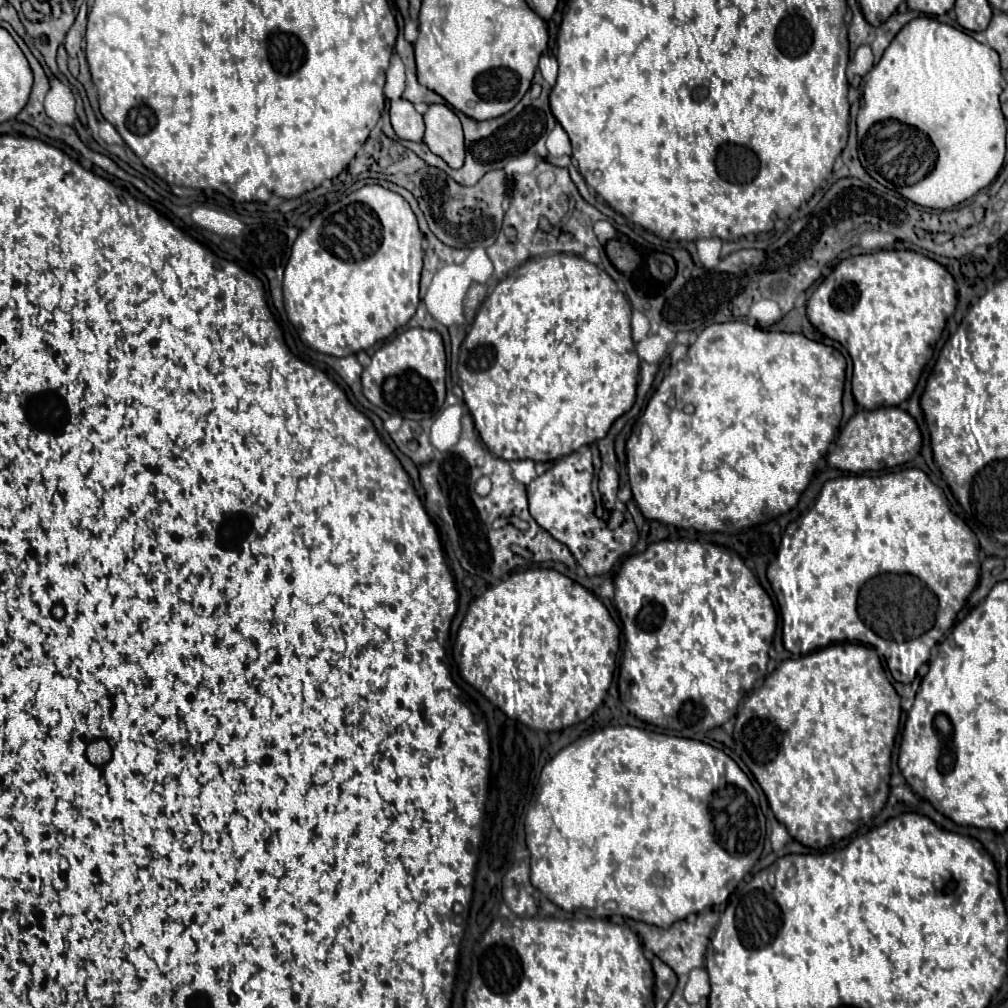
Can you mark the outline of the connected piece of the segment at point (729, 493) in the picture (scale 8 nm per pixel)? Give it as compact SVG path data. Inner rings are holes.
M728 321L728 323L714 323L706 327L698 339L688 347L688 353L682 361L672 365L668 377L662 379L656 393L650 397L644 413L634 423L632 433L626 441L626 465L628 465L628 477L634 501L642 515L646 519L660 521L664 525L674 525L682 529L694 529L700 533L738 533L742 529L748 529L752 525L762 523L768 517L780 517L788 511L792 511L802 495L802 491L808 487L812 475L816 472L817 463L826 455L836 429L842 419L842 389L844 389L844 373L846 373L846 359L844 355L828 345L816 343L806 339L800 333L774 333L774 331L762 331L758 327L752 327L744 321ZM692 403L694 413L684 413L684 405Z

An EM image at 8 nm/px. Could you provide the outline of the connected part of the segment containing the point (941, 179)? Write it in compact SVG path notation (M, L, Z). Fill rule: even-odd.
M917 17L912 19L908 25L904 25L898 35L894 37L894 41L890 43L890 47L884 51L882 59L878 61L878 65L874 65L870 69L870 73L862 79L861 87L861 103L858 112L858 151L860 151L860 163L864 167L864 171L876 179L880 185L902 193L902 197L914 201L920 207L928 207L928 209L938 209L938 211L946 211L952 209L956 205L960 205L962 201L974 197L980 189L988 187L998 171L1004 165L1004 155L1006 155L1006 147L1004 147L1004 137L1006 137L1006 117L1002 115L1000 109L1000 93L1002 93L1002 73L1000 73L1000 59L998 53L992 47L986 47L982 43L978 43L974 37L966 35L960 29L954 29L950 25L944 25L940 21L932 17ZM926 149L936 149L936 163L932 165L932 169L926 175Z

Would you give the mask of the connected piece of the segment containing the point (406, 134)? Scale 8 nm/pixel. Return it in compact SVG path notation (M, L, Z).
M398 99L390 103L390 121L400 139L406 141L422 141L424 137L424 121L422 115L414 109L414 105L406 99Z

